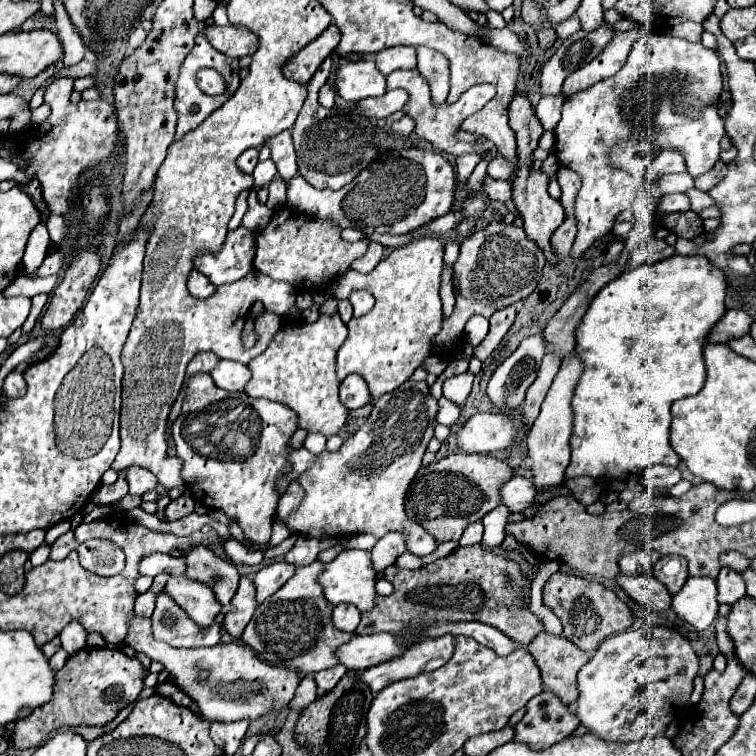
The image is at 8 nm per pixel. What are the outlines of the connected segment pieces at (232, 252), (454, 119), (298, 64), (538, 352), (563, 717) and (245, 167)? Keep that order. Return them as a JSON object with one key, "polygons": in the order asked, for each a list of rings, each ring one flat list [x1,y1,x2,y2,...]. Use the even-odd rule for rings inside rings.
{"polygons":[[[239,225,227,233,223,247,215,253,203,251,195,257,195,269,199,269,213,285,225,285,239,281,253,269,255,233]],[[409,69,409,71,393,71,391,75,387,75,387,89,403,88,409,93,409,101,407,107,403,107,403,113,407,117,411,117,415,121,415,135,427,143,431,143,433,147,437,147,439,151,451,153,451,155,463,155,463,153,479,153,485,147,479,145,469,145,469,143,461,143,457,139,457,131,461,129,461,121,465,117,469,117,475,109,481,109,487,105,487,101,493,97,493,87,471,87,469,91,465,91,455,103,441,103,441,105,433,105,431,103,431,93,429,93,429,83,423,79,423,75,419,75,417,69]],[[329,25,313,43,309,43,303,51,297,51,295,57,287,59,283,65,283,75,297,83,309,83,319,65,329,57,329,53,339,45,341,31,335,25]],[[533,335,523,339,519,349,495,369,487,383,487,397,497,409,513,413,523,405,525,393,535,381,543,355,543,337]],[[543,691,539,695,535,695,529,703,527,703,527,713,521,719,521,723,515,727,515,739,527,743,531,749,539,751,539,749,547,749,559,741,563,741,565,737,569,737,575,729,579,727,579,719,549,691]],[[251,147,251,149,247,149,245,153,239,155,237,165,239,165,239,169,241,169,243,173,251,175,253,169,255,169,255,165,257,165,257,159,259,159,259,149,257,149,257,147]]]}

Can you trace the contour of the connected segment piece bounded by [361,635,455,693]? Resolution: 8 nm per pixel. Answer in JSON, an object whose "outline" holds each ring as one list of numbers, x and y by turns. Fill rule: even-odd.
{"outline":[[443,635,437,639,423,639,407,647,403,655,391,659,389,663,379,663,375,667,365,669,361,673,361,679,363,683,371,687,373,693,379,693,389,683,439,669,451,659,453,649,455,649,453,635]]}

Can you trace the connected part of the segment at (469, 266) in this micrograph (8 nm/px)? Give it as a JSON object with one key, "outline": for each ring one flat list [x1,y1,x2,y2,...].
{"outline":[[493,219,485,229,475,229,461,243,459,257,453,265,455,309,449,317,443,317,441,331,431,343,431,353,449,355,463,341,463,327,473,315,491,317,495,311,527,299,535,291,543,267,545,255,537,243,525,235,523,227]]}

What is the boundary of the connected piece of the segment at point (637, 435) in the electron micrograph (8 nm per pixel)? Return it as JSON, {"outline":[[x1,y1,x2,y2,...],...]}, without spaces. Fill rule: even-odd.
{"outline":[[671,255,653,265,623,271,595,295,587,315,583,315,575,329,575,355,583,363,583,373,575,385,571,401,573,433,569,439,569,479,589,475,593,479,613,482,641,475,655,463,679,465,679,455,669,445,671,405,677,399,697,395,705,385,703,345,719,315,727,311,725,291,727,281,723,271,711,265,705,257]]}

